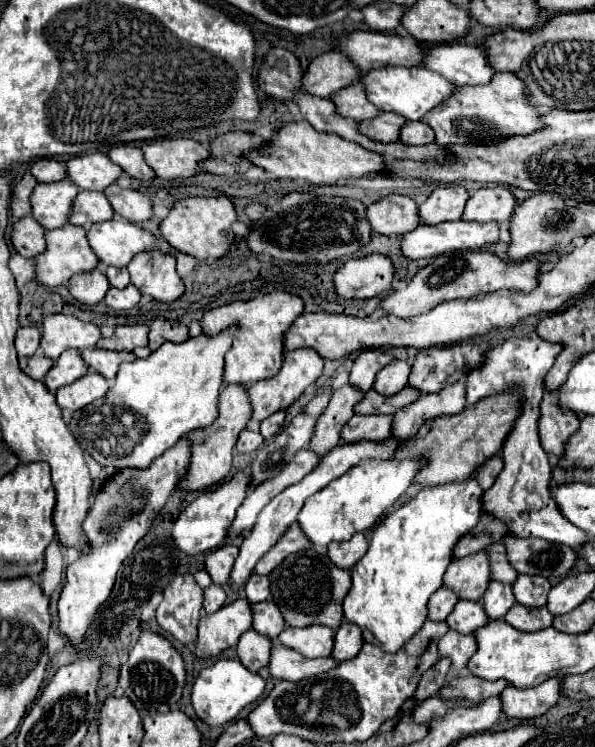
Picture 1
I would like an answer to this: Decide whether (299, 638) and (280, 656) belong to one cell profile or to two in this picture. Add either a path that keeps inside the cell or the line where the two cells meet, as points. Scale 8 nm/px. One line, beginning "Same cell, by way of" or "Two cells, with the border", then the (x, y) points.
Two cells, with the border (277, 640), (283, 646), (296, 650), (307, 658), (330, 657)

